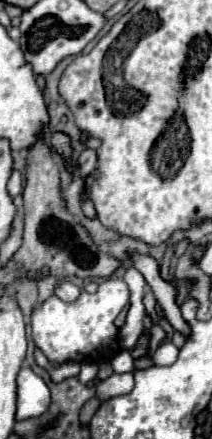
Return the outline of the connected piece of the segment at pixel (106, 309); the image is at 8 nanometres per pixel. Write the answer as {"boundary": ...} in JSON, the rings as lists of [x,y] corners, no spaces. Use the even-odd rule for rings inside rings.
{"boundary":[[[107,277],[99,283],[95,293],[81,291],[77,303],[65,303],[57,295],[51,295],[47,301],[37,303],[31,313],[31,335],[35,345],[45,353],[51,365],[59,363],[97,363],[105,357],[103,349],[111,355],[119,351],[119,327],[115,325],[117,315],[129,303],[127,283],[119,277]]]}

